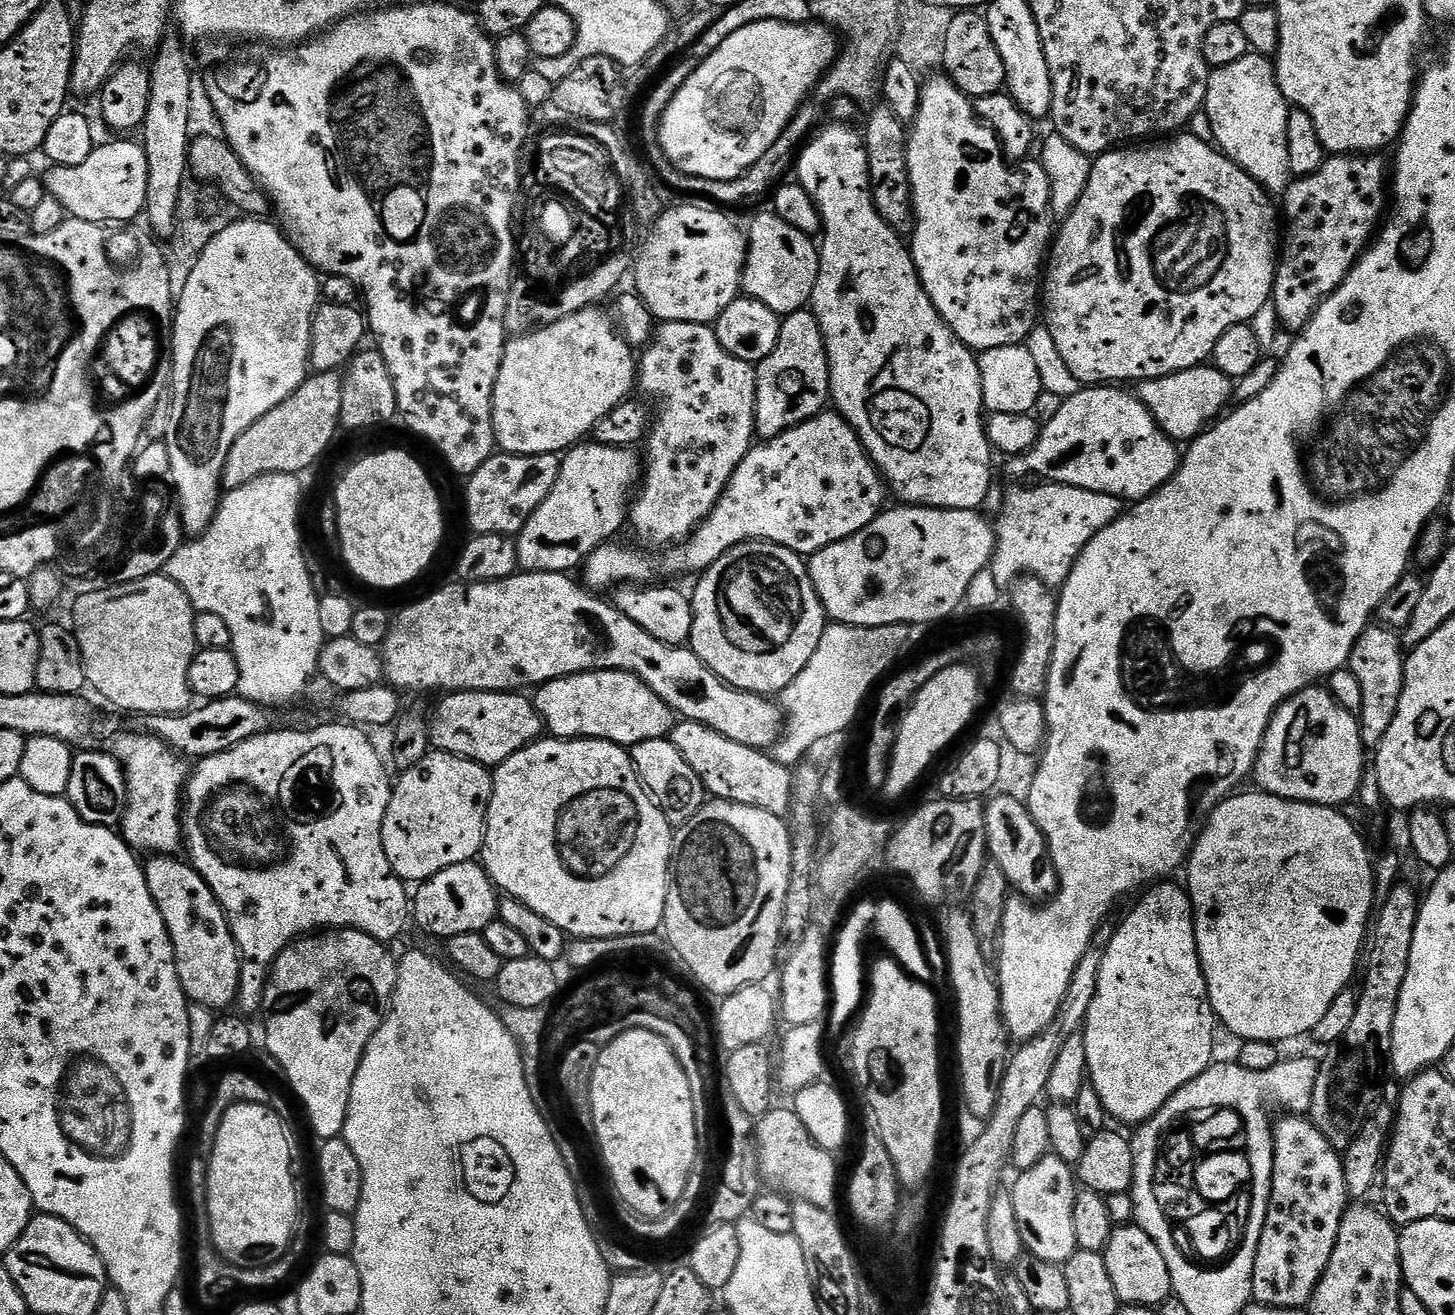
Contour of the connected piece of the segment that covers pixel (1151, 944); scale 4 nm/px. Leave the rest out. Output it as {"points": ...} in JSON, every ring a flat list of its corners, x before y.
{"points":[[1160,882,1149,887,1139,897,1141,900,1133,906,1132,913,1121,922,1120,929,1113,934,1108,948,1103,949,1104,957,1098,970,1096,993,1090,1002,1090,1010,1086,1014,1082,1029,1084,1049,1086,1050,1086,1076,1090,1085,1097,1092,1098,1098,1101,1099,1107,1115,1112,1120,1121,1120,1124,1124,1132,1124,1131,1126,1139,1126,1145,1120,1149,1120,1175,1092,1182,1090,1182,1086,1186,1086,1191,1080,1198,1078,1214,1063,1212,1031,1218,1028,1218,1021,1215,1012,1212,1011,1212,1003,1208,1000,1208,983,1200,965,1200,956,1196,953,1196,928,1192,924,1192,899,1181,885,1179,888,1176,884,1164,883,1168,882]]}

